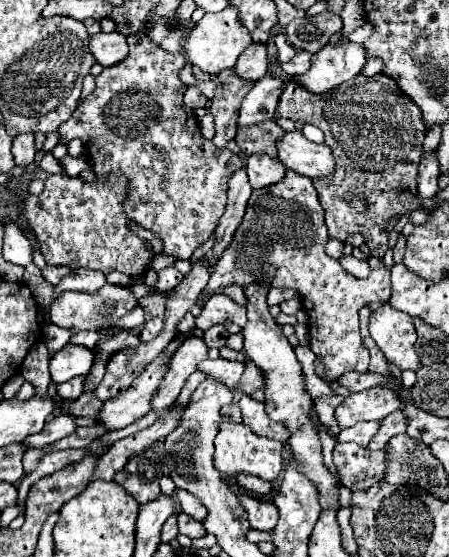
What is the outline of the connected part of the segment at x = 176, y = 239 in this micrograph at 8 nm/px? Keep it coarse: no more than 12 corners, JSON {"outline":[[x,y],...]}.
{"outline":[[145,33],[61,123],[123,211],[189,259],[245,163]]}

